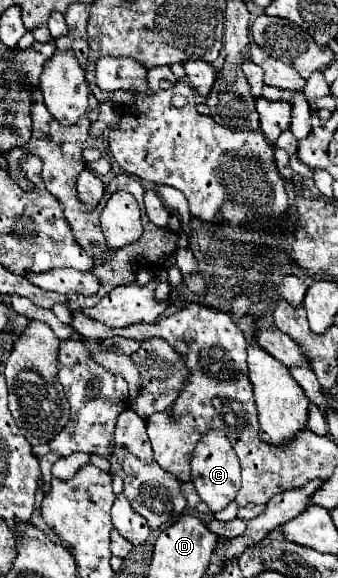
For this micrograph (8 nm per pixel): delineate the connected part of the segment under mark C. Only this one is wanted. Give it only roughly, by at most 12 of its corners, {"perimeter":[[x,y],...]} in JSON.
{"perimeter":[[222,431],[192,453],[192,483],[212,513],[234,501],[240,463]]}

